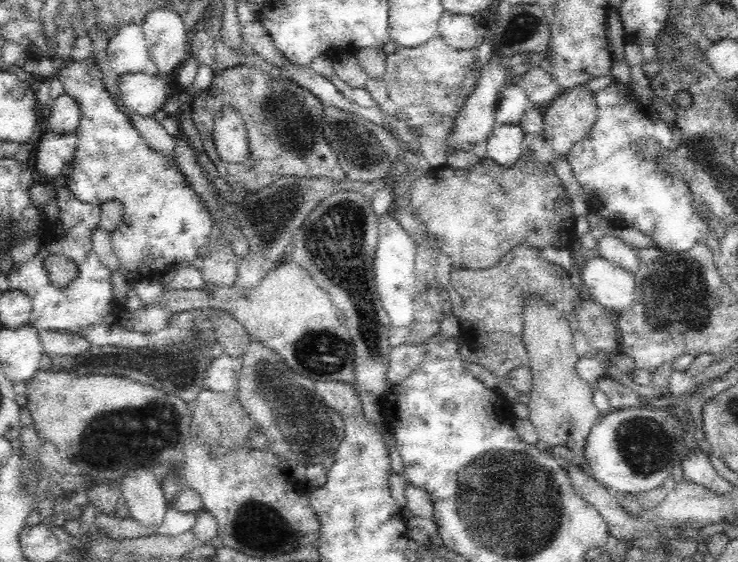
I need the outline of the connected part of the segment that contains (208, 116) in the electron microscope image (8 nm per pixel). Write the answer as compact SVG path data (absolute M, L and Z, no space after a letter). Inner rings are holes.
M250 64L238 65L215 73L212 84L198 96L191 99L192 120L194 126L198 129L198 133L200 133L206 155L210 156L210 161L216 166L220 177L226 180L230 186L242 185L245 190L250 192L262 190L265 186L276 182L276 180L288 176L332 178L341 182L347 179L335 151L324 137L322 112L324 112L324 106L320 104L320 100L312 92L308 92L306 88L302 88L292 80L285 81L278 77L271 78L266 72ZM222 106L233 106L236 110L239 110L242 120L246 124L248 139L250 140L250 154L244 162L231 164L219 158L217 154L213 140L213 116L218 110L222 110Z

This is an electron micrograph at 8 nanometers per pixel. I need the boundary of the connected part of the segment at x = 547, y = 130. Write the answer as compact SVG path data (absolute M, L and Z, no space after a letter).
M581 85L572 89L564 89L548 104L543 113L543 135L552 145L555 157L567 157L568 151L576 142L581 142L594 127L598 114L598 105L595 94L587 87Z

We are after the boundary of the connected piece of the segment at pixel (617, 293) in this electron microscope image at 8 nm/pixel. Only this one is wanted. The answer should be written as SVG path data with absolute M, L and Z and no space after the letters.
M601 256L584 260L581 268L584 295L598 301L607 310L622 312L634 302L632 272Z

